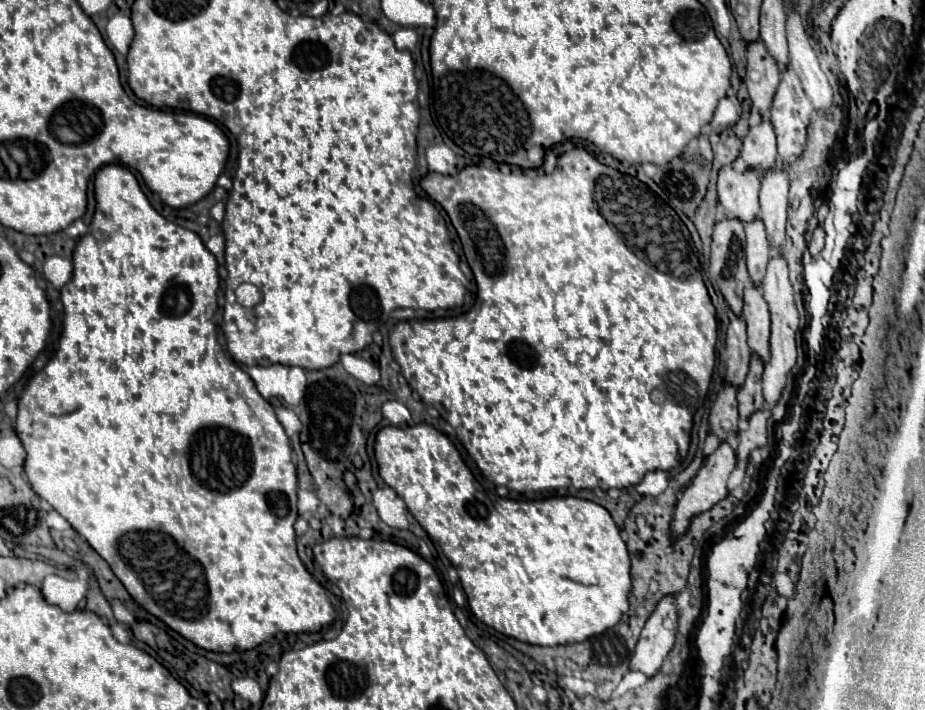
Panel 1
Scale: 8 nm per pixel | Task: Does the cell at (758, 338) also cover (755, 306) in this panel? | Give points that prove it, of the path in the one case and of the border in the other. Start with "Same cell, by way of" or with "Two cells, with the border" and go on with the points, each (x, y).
Same cell, by way of (756, 322)

